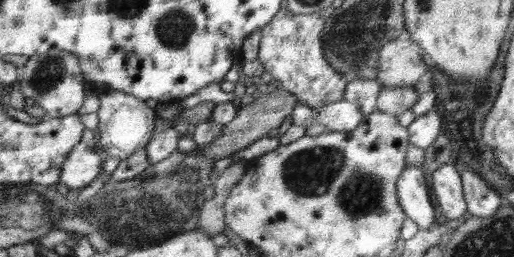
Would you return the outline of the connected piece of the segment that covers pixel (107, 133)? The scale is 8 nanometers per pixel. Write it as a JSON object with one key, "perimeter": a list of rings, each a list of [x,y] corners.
{"perimeter":[[[107,90],[101,93],[102,105],[98,112],[101,134],[100,150],[109,156],[117,156],[121,161],[127,160],[139,150],[147,149],[154,138],[156,110],[146,100],[128,92]]]}

